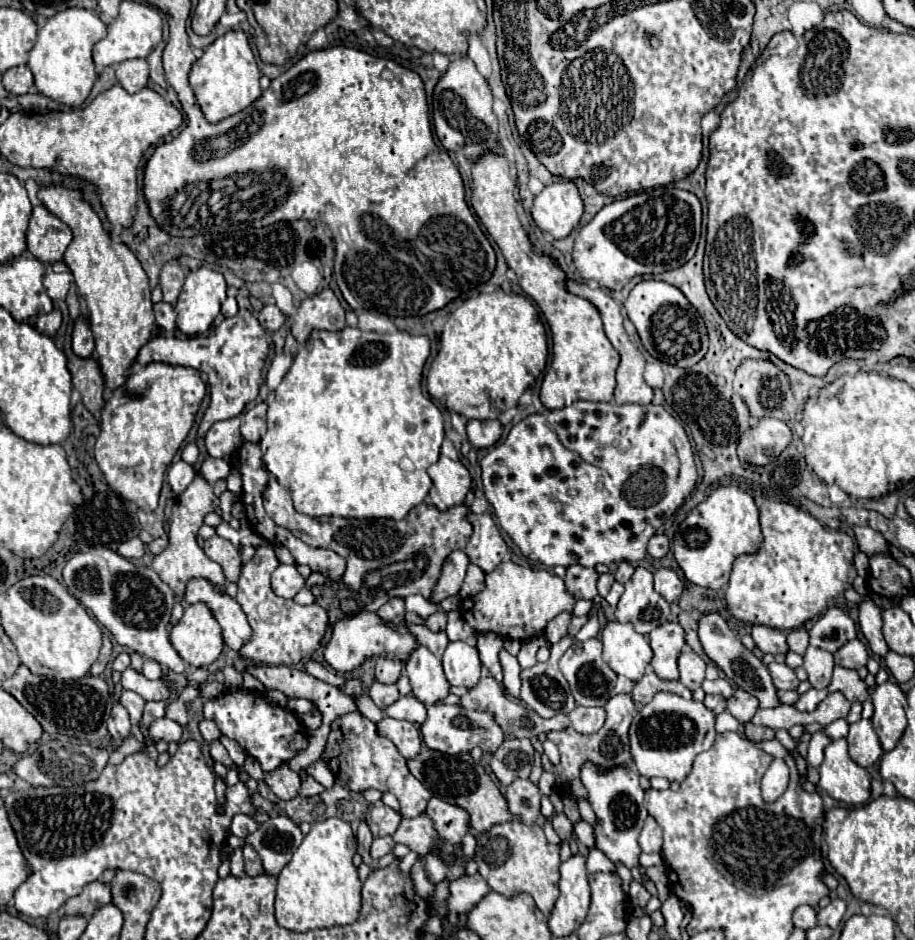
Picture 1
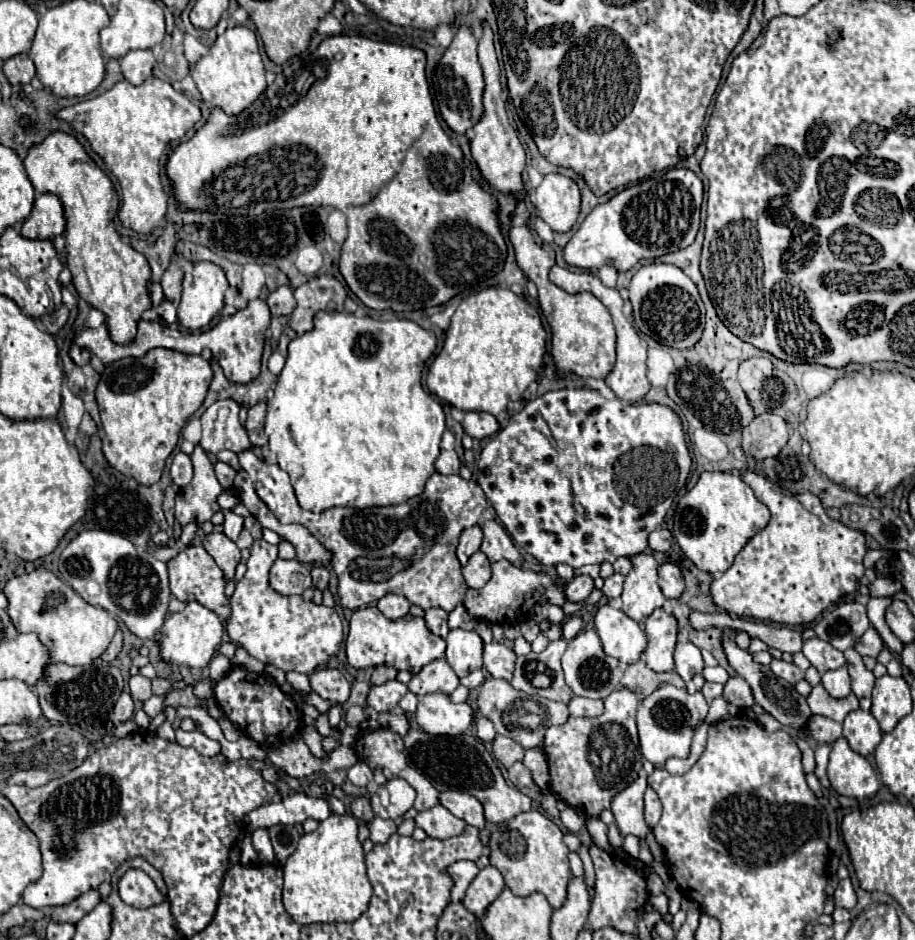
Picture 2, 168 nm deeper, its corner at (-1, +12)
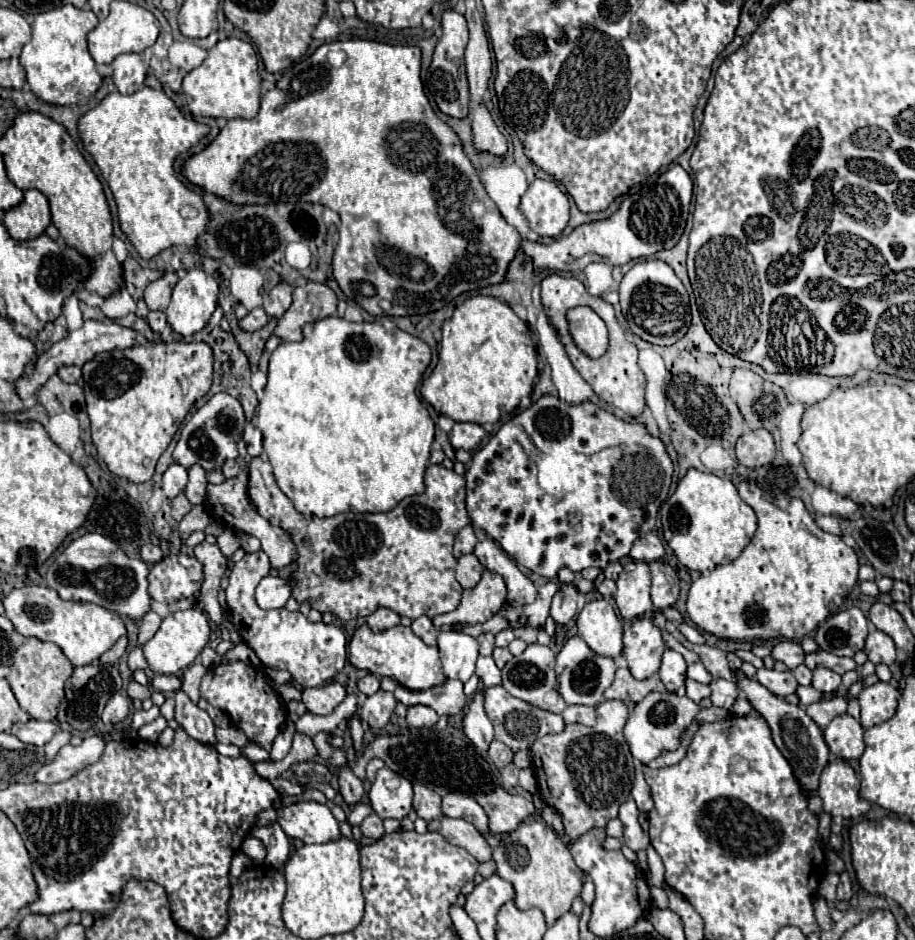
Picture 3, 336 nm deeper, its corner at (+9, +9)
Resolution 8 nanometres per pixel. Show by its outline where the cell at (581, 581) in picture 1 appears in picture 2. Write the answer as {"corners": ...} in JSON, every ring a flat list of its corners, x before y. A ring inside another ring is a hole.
{"corners":[[579,576,579,578,575,578,575,580,567,586,565,596,567,596,569,602,585,602,593,588,595,588,595,586,593,586,593,580,591,580,589,576]]}

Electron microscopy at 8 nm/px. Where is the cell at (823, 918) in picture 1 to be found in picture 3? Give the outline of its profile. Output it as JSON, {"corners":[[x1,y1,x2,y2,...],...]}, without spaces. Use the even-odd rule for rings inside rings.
{"corners":[[843,871,839,875,839,885,837,885,837,901,849,901,853,897,853,889,851,889,851,879,849,875]]}

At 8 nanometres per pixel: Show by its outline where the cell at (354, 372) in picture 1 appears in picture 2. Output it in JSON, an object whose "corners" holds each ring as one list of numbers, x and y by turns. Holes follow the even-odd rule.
{"corners":[[325,312,315,314,315,328,307,334,301,334,289,342,289,354,285,358,285,368,277,378,277,388,273,398,267,402,267,418,265,418,265,434,269,436,269,450,277,454,277,464,291,478,295,488,299,506,311,512,323,512,333,506,351,506,351,508,371,508,371,506,391,506,401,504,413,496,419,496,425,488,427,478,435,472,435,458,441,448,441,434,445,431,445,413,441,404,423,390,421,374,425,362,433,356,437,348,437,338,431,330,421,328,411,320,373,320,369,316,357,318,349,312]]}

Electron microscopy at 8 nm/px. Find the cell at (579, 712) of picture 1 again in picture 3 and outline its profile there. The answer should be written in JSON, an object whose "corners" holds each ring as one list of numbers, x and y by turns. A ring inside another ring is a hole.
{"corners":[[567,705,561,715,563,715,565,723,595,725,595,707,587,707,587,705]]}

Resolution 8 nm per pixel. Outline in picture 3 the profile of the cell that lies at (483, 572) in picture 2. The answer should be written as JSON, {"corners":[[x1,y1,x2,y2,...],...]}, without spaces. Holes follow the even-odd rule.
{"corners":[[463,555,457,561,455,573,457,573,457,581,461,583,461,587,471,589,471,587,475,587,479,583,481,573,483,573,483,565,479,563,479,559,475,555]]}

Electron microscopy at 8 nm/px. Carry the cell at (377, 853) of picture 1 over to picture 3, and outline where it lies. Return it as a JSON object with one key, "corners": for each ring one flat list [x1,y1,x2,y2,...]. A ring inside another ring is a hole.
{"corners":[[371,813,369,817,363,819,361,823,361,831,363,831,363,837,369,837,369,839,381,839,385,835,385,829,383,829,383,821]]}

